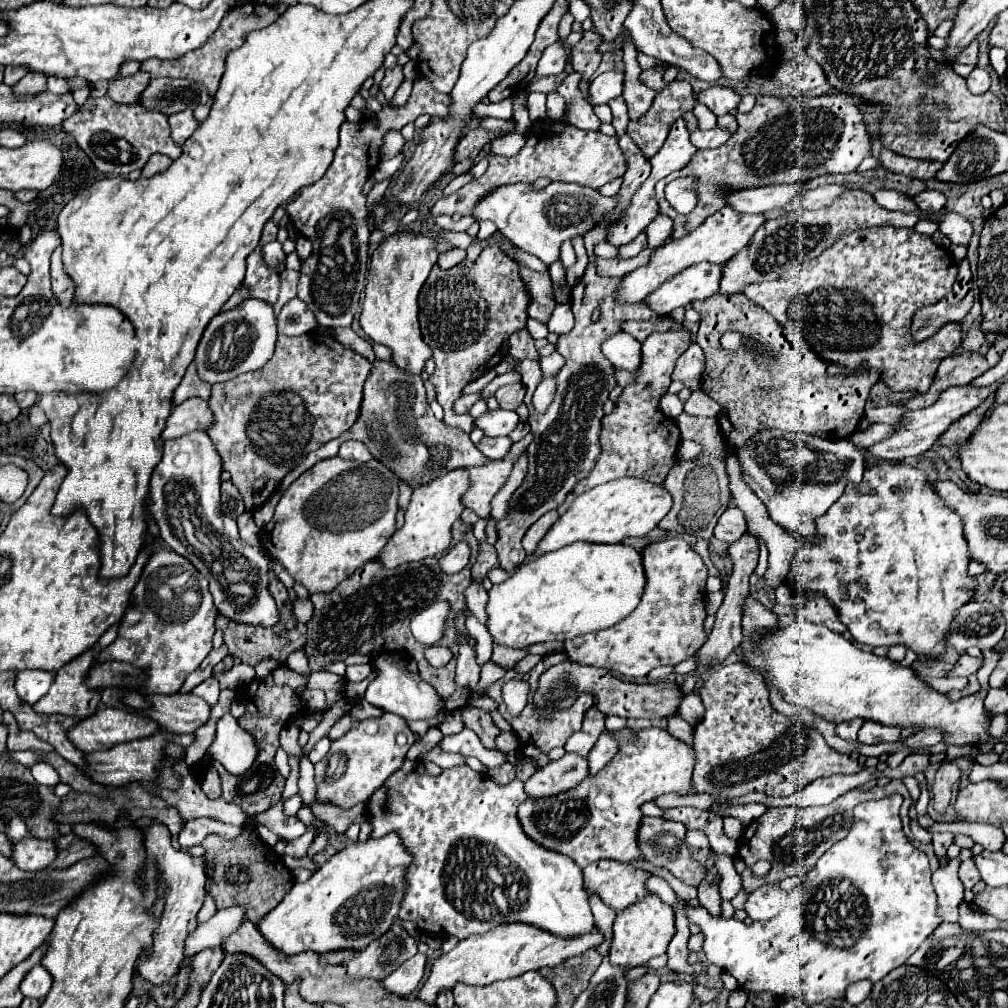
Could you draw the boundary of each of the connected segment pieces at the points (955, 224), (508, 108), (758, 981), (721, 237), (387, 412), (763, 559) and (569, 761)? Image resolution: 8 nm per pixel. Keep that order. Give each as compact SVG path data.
M945 212L943 220L939 222L941 234L947 236L953 244L963 244L969 246L969 238L973 234L973 226L967 218L959 216L957 212Z
M501 100L499 104L479 104L475 116L493 116L493 118L513 118L513 100Z
M893 794L893 796L887 796L887 798L881 798L881 800L873 800L873 802L861 802L859 806L855 806L853 810L853 826L849 830L849 834L835 842L821 858L819 858L819 864L815 864L815 868L805 876L805 880L801 882L801 886L797 886L791 894L789 894L789 902L785 906L785 910L775 916L773 920L767 920L767 922L753 922L751 926L747 926L745 922L739 922L735 918L727 920L727 918L715 918L715 916L709 916L709 912L705 912L705 908L691 908L687 904L687 912L689 912L689 920L699 924L703 934L705 934L705 944L703 944L703 950L705 950L705 956L711 964L719 966L719 968L725 968L727 972L731 972L739 986L741 988L749 988L751 992L773 992L777 996L797 996L797 998L803 998L809 1006L811 1004L817 1004L821 1000L827 1000L827 998L843 998L845 996L845 988L851 984L851 982L857 982L857 980L871 980L871 982L877 982L881 980L883 976L887 976L893 968L899 968L907 962L907 958L921 946L921 942L933 934L933 930L943 922L943 918L937 914L937 894L933 890L933 884L931 884L931 870L929 870L929 862L927 862L927 856L923 850L915 848L909 838L905 836L903 828L901 828L901 818L899 818L899 808L903 804L903 796L901 794Z
M721 208L719 212L715 212L713 216L709 216L701 226L697 226L693 232L689 232L687 236L679 238L679 240L669 240L667 244L663 244L661 248L653 250L649 262L645 266L635 268L633 272L625 274L615 290L615 298L619 304L635 304L641 302L645 294L653 292L653 288L657 288L657 284L661 284L661 280L667 280L669 276L699 264L699 262L711 262L711 264L723 264L725 260L733 258L753 236L753 232L757 232L757 228L765 222L765 218L761 214L739 214L733 212L733 208Z
M375 362L373 372L369 380L365 382L365 396L361 404L361 416L357 424L341 440L331 440L329 444L323 444L317 448L317 452L311 452L302 463L290 471L280 482L277 491L284 492L309 466L323 458L337 456L339 444L343 440L361 440L375 460L381 460L385 466L389 466L395 476L411 486L427 484L429 480L435 480L437 476L445 476L453 468L463 468L471 464L483 464L485 458L469 436L457 428L449 428L445 422L439 422L427 402L425 386L421 376L413 376L409 372L401 372L395 368L393 362Z
M747 530L749 534L753 534L755 538L757 538L757 542L759 542L759 550L761 550L761 554L759 554L759 564L757 564L757 568L755 568L755 574L761 578L763 574L765 574L765 570L767 570L767 548L765 548L765 542L763 542L763 538L759 538L755 532L751 532L751 530Z
M567 752L561 760L549 762L539 768L535 776L525 782L525 790L529 798L537 796L553 796L557 792L565 792L565 788L573 788L589 774L589 760L575 752Z

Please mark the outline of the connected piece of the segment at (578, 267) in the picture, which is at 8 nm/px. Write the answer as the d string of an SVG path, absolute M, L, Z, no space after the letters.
M578 236L572 240L572 245L577 256L577 262L566 270L568 286L575 286L581 279L589 262L587 251L584 246L583 237Z

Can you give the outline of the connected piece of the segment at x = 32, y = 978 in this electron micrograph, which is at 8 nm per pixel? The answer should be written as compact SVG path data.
M37 964L21 980L21 994L25 998L41 1000L49 992L51 984L53 984L53 978L49 976L49 972L45 968L41 968L41 964Z

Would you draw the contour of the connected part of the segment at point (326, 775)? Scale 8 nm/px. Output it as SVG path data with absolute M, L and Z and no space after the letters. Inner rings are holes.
M385 712L381 718L367 718L357 722L343 738L331 742L327 756L315 764L315 802L329 802L345 810L357 804L365 804L371 794L379 790L395 770L401 768L413 742L413 732L397 714Z

